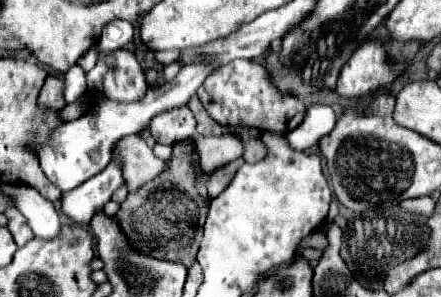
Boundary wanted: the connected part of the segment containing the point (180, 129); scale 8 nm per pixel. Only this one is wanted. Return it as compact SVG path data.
M186 105L176 107L176 109L170 109L152 117L150 133L156 139L156 143L162 143L162 145L172 145L178 141L194 139L196 119Z

